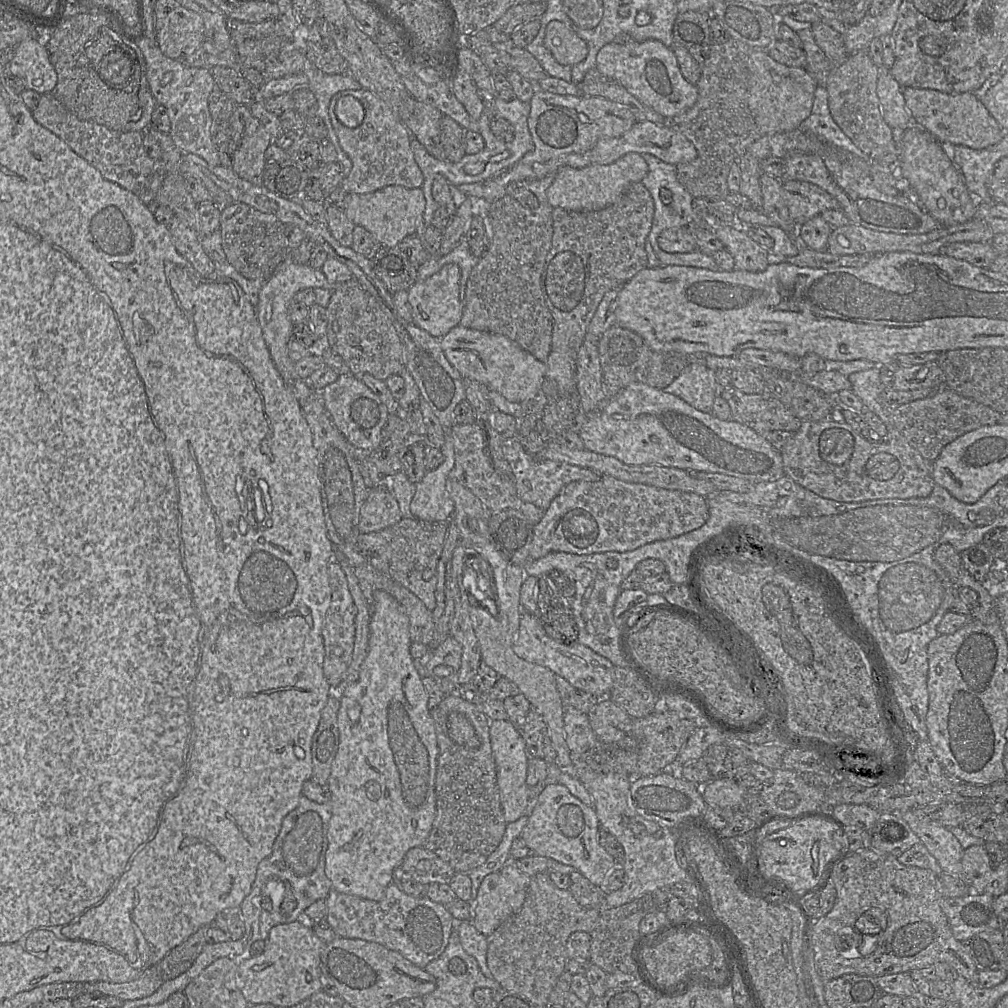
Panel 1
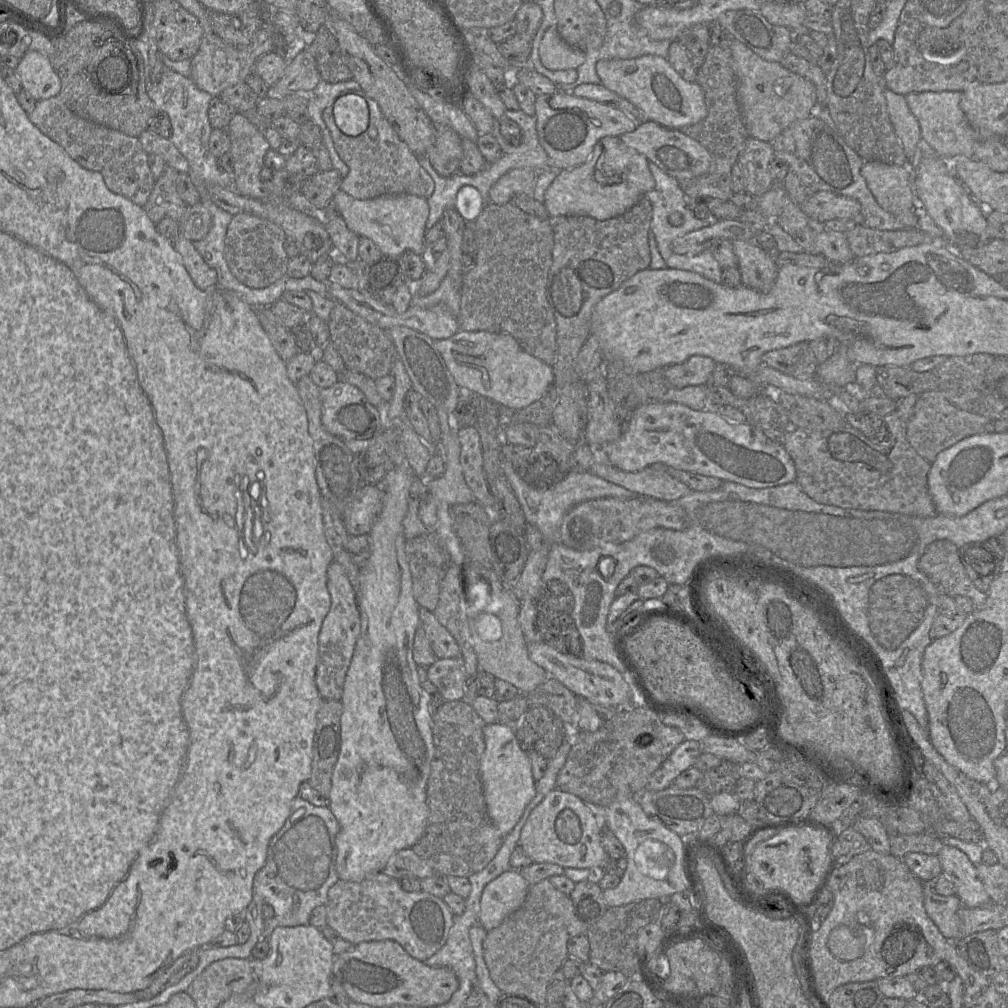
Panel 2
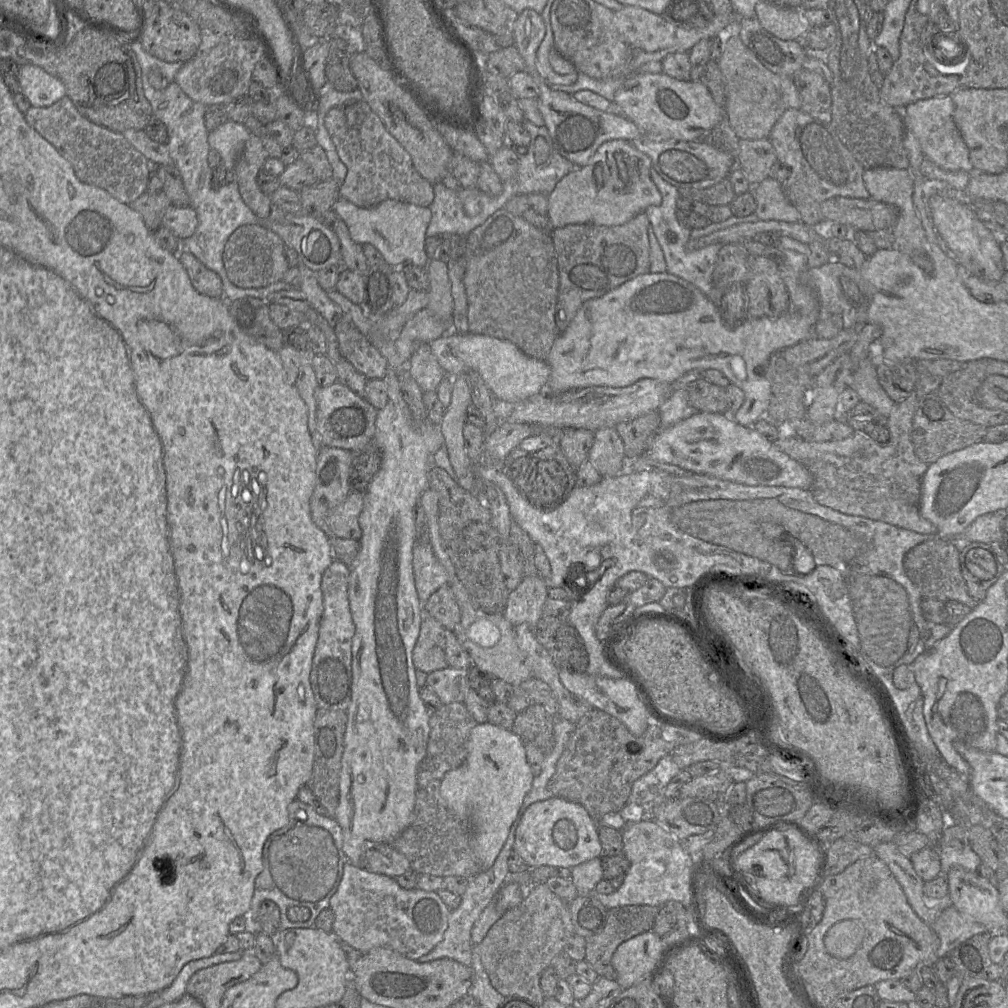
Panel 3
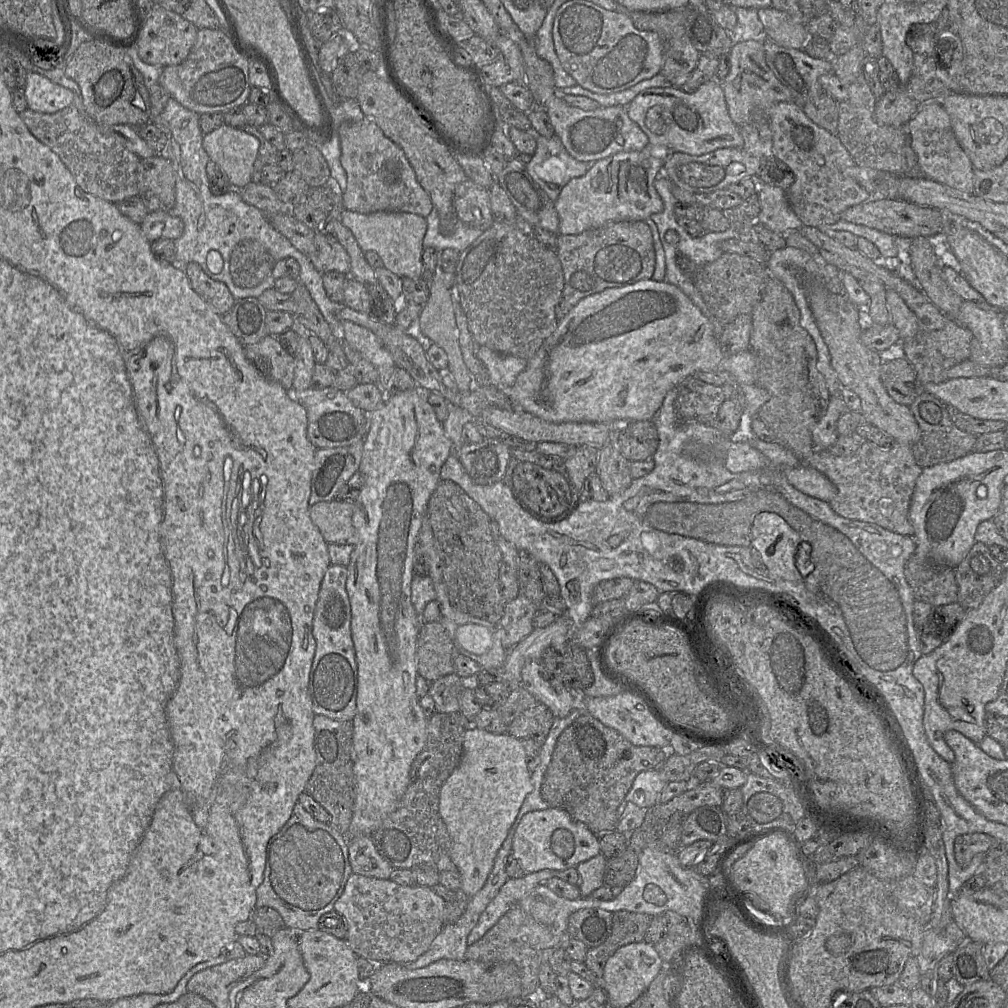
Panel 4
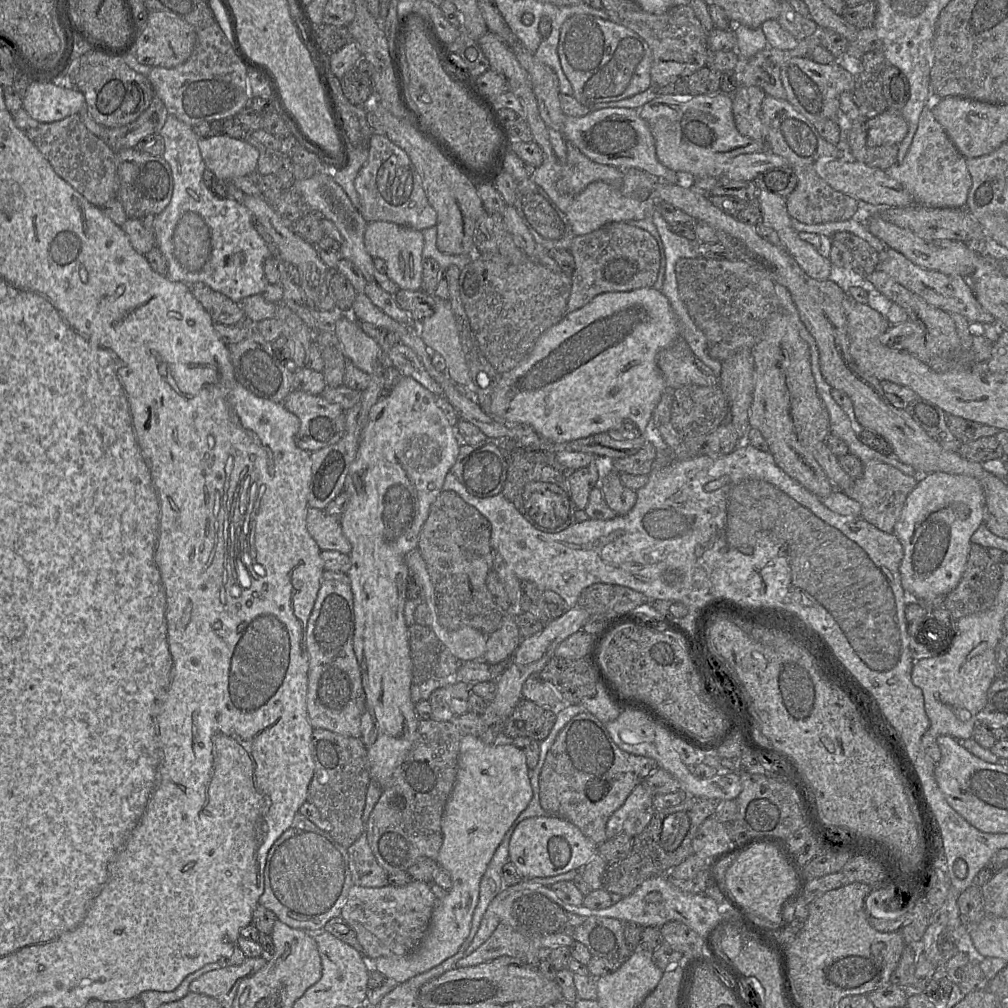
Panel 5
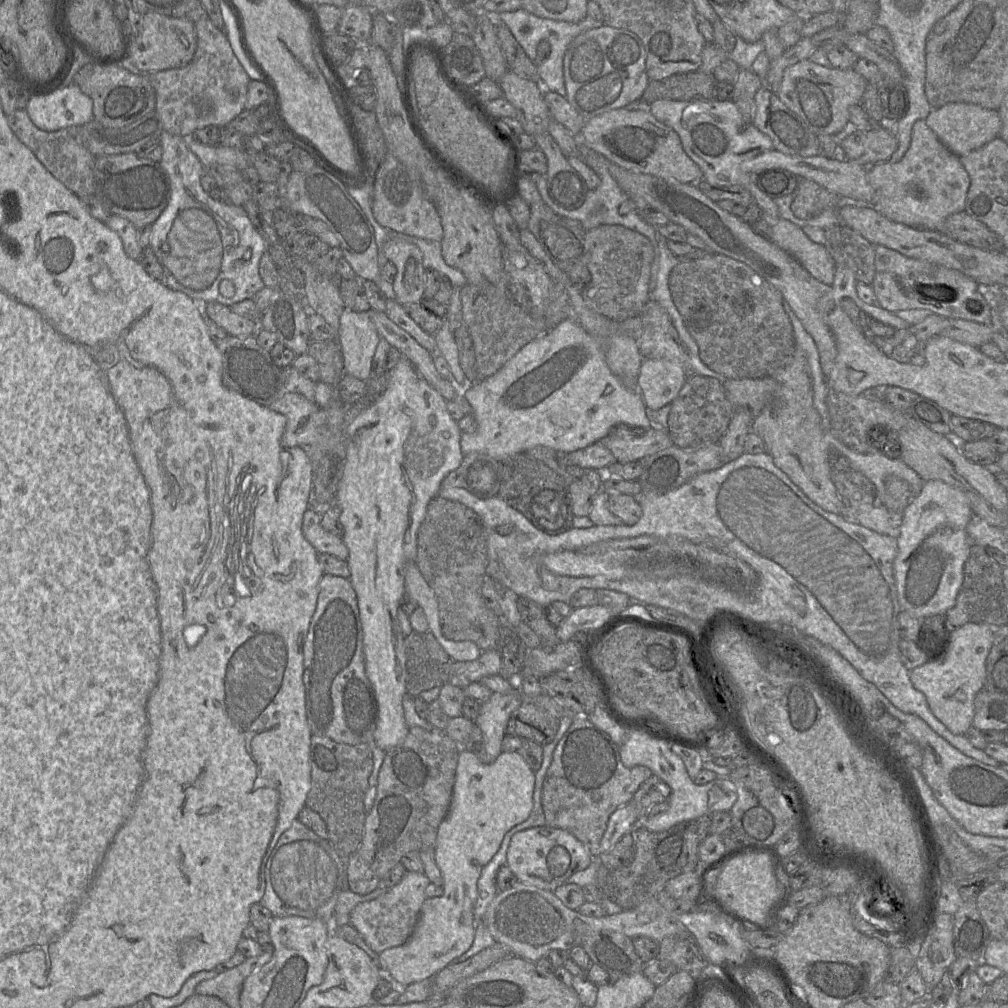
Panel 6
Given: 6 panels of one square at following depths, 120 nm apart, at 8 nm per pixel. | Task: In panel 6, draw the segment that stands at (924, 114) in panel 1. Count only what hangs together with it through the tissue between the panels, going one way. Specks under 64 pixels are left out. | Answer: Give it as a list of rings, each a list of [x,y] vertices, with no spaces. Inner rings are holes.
[[[926,120],[915,122],[910,147],[899,162],[882,162],[868,167],[868,181],[874,195],[870,206],[891,221],[914,228],[936,231],[939,223],[949,215],[965,210],[970,177],[964,169],[961,158],[950,151],[928,127]]]

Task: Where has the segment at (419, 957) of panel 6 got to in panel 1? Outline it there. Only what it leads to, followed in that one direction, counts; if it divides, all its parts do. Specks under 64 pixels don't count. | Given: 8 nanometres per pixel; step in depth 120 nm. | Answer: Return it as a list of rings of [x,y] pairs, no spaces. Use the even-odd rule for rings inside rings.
[[[509,719],[490,722],[490,741],[496,765],[497,785],[504,818],[506,823],[515,822],[524,814],[528,804],[526,777],[530,757],[526,752],[523,737]]]

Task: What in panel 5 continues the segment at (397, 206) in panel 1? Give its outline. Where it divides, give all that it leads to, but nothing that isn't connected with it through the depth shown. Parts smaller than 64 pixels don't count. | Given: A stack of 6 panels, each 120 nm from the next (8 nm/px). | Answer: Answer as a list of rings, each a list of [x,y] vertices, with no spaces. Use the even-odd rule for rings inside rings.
[[[368,222],[364,234],[364,245],[372,258],[380,258],[385,262],[386,275],[400,289],[416,291],[422,288],[424,238],[421,231],[392,222]]]

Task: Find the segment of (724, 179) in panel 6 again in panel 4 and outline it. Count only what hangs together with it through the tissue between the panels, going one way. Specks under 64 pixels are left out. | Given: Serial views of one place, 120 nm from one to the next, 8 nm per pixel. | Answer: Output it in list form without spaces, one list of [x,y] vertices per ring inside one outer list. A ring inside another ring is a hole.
[[[716,79],[701,85],[692,93],[686,93],[673,85],[648,88],[640,92],[626,109],[631,120],[647,135],[651,146],[650,154],[655,158],[664,159],[673,152],[703,155],[721,148],[742,149],[744,144],[739,127],[730,117],[722,84]],[[751,178],[756,183],[760,203],[757,222],[781,235],[799,230],[803,224],[791,208],[785,191],[780,187],[763,183],[759,178]]]

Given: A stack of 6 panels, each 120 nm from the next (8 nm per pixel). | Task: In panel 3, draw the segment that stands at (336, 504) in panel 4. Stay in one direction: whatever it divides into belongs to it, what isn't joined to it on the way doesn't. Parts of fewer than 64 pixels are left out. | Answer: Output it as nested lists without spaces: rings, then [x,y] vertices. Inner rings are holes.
[[[350,492],[344,502],[329,511],[327,525],[332,539],[361,539],[359,515],[363,504],[364,493]]]

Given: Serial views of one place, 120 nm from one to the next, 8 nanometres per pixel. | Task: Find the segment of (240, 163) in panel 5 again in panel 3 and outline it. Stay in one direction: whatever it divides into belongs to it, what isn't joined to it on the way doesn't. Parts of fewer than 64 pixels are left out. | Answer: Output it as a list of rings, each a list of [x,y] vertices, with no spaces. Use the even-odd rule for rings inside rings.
[[[227,120],[208,133],[208,143],[211,149],[219,152],[224,166],[234,169],[250,134],[243,123]]]

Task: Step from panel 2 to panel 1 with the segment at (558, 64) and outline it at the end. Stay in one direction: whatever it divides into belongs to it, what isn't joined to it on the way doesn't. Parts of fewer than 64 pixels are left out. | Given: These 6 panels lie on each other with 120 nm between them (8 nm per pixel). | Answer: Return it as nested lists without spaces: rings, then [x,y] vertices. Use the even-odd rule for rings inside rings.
[[[551,21],[546,28],[545,47],[561,65],[572,67],[585,60],[588,54],[586,42],[570,27],[559,21]]]

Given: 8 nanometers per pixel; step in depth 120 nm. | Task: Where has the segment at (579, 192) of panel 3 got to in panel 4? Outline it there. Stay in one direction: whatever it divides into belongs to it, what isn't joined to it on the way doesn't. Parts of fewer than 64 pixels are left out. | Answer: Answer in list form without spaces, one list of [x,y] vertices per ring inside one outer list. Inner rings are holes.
[[[649,144],[641,151],[619,152],[600,159],[592,164],[585,175],[571,179],[554,201],[559,216],[559,234],[580,234],[619,221],[645,221],[652,214],[660,213],[664,204],[654,181],[659,173],[663,173],[663,158],[653,157],[650,149]]]

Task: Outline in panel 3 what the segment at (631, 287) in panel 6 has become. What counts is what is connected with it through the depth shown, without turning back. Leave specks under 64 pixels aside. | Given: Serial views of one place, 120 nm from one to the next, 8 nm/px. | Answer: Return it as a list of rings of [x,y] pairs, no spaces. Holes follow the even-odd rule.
[[[643,211],[618,226],[568,224],[551,231],[559,271],[555,313],[559,333],[565,331],[585,301],[602,297],[626,281],[650,272],[650,224]]]

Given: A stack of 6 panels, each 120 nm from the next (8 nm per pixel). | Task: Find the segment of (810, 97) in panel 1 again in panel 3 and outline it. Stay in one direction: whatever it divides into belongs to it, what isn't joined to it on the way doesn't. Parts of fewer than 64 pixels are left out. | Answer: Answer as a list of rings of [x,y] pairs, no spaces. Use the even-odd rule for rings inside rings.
[[[732,36],[726,42],[719,66],[725,83],[726,115],[740,140],[769,138],[773,126],[786,110],[801,109],[801,98],[792,77],[767,69],[739,36]]]

